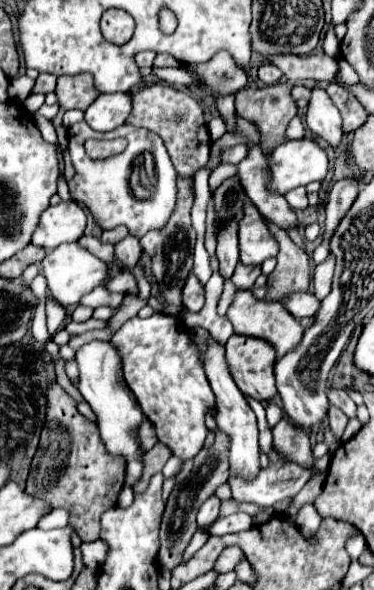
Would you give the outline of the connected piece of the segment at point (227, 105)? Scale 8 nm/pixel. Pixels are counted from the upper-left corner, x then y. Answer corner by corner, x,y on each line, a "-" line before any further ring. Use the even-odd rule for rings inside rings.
214,95
214,101
216,101
216,107
222,113
222,119
228,125
228,131
232,131
234,123
236,123
234,121
234,113
236,113
236,109
234,109
234,95

